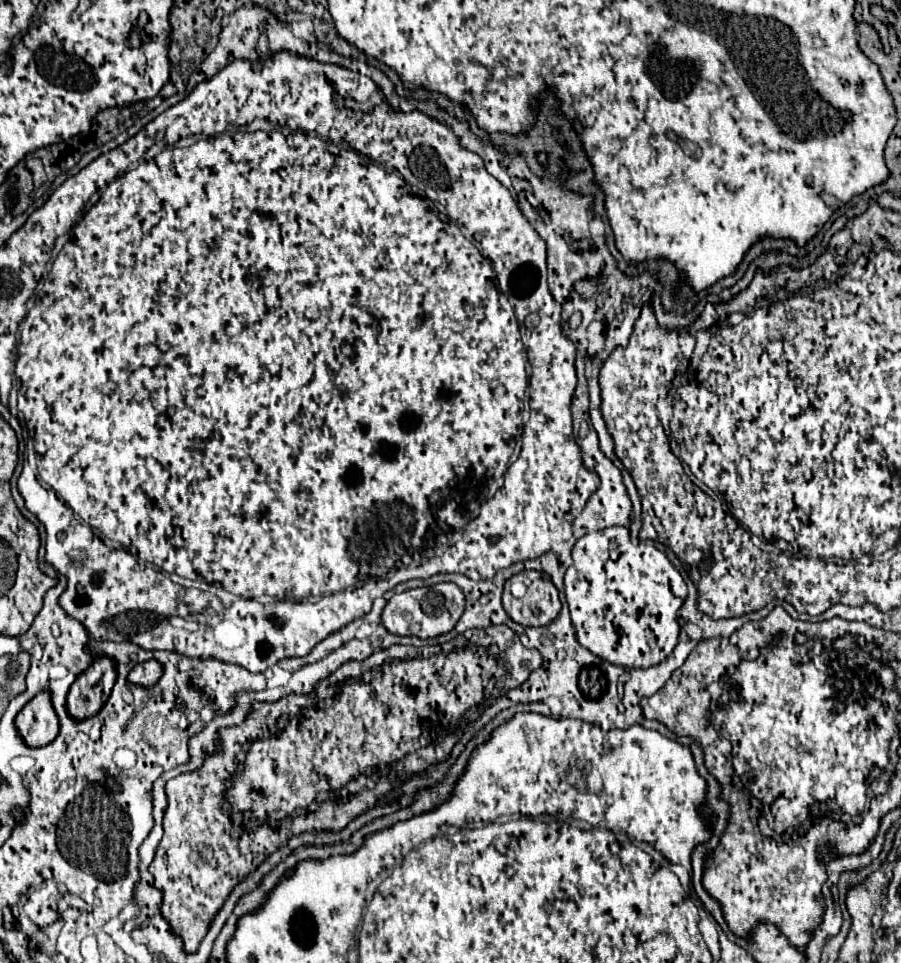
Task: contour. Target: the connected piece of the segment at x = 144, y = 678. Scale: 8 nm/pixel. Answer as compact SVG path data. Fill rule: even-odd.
M146 660L130 670L128 680L138 686L152 686L160 680L160 676L162 676L162 664L158 664L158 660Z

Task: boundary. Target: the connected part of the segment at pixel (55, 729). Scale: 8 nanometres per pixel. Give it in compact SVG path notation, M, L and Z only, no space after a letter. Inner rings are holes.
M40 692L18 712L16 728L28 746L46 746L58 736L60 722L50 704L50 692Z

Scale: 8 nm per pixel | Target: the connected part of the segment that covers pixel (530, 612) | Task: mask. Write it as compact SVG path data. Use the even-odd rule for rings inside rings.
M524 570L506 580L504 594L502 594L502 606L506 614L522 626L550 624L562 608L558 600L558 590L552 584L550 576L544 572L536 572L536 570ZM516 580L524 582L528 588L524 598L514 598L510 594L510 584Z

